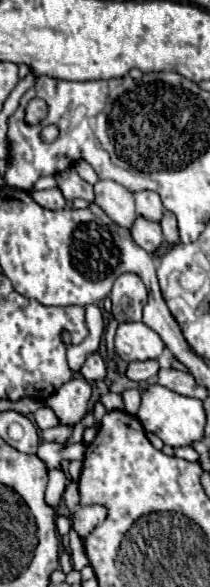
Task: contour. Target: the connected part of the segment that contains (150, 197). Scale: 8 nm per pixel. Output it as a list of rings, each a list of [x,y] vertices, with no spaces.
[[[148,190],[136,192],[134,198],[136,198],[136,214],[140,214],[142,218],[152,220],[152,222],[162,220],[164,206],[162,206],[162,200],[156,192],[148,192]]]

